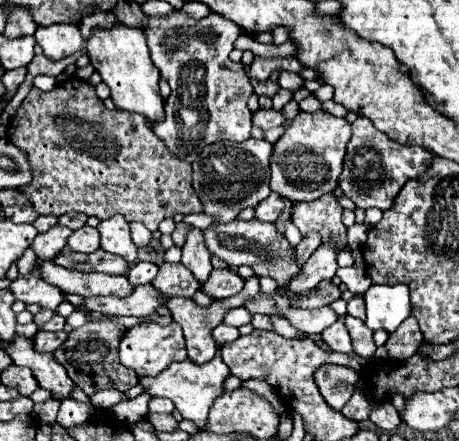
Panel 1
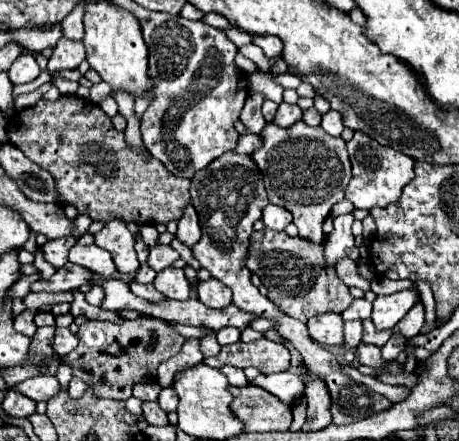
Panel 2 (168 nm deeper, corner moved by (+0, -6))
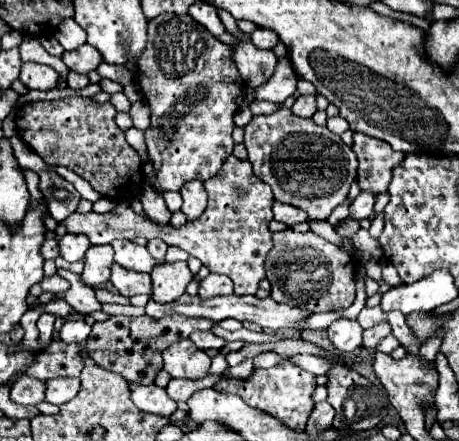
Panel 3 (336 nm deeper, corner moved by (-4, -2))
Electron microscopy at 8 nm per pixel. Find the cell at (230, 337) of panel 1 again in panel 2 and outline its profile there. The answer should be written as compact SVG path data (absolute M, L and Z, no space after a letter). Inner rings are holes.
M220 328L216 332L216 338L220 342L220 346L226 346L226 344L234 344L240 340L240 330L236 328Z

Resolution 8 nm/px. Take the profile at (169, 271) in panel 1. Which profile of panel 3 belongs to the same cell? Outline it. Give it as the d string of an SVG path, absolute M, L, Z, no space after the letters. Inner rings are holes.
M186 262L160 264L152 270L152 298L156 302L172 302L186 292L192 280L192 272Z

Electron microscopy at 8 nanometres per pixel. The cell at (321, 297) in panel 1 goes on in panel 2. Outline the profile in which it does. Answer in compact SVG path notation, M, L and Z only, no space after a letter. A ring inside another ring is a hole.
M262 230L250 238L250 252L246 260L248 268L258 274L268 288L268 298L290 318L306 322L312 316L336 312L342 314L352 304L348 286L336 278L334 266L328 266L324 254L320 260L320 246L300 236L288 236L286 232Z

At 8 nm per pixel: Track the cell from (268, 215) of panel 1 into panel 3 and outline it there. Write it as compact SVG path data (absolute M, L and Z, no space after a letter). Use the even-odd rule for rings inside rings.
M274 202L272 212L274 212L274 220L278 220L278 222L282 222L286 226L294 226L296 222L304 222L306 220L302 210L296 210L294 206L282 204L282 202Z

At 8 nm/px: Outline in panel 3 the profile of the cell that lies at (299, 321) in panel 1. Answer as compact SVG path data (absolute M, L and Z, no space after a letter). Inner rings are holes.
M338 318L328 326L328 338L340 352L354 352L362 346L362 328L356 320Z

